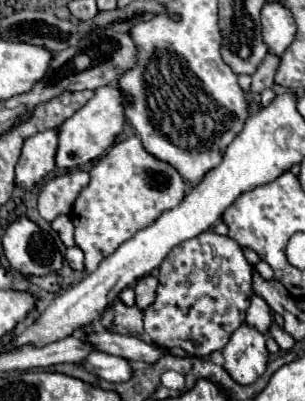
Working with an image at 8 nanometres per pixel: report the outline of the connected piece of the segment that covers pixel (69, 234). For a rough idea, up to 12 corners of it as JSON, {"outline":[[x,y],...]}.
{"outline":[[58,215],[52,227],[66,247],[74,245],[74,225],[68,215]]}

